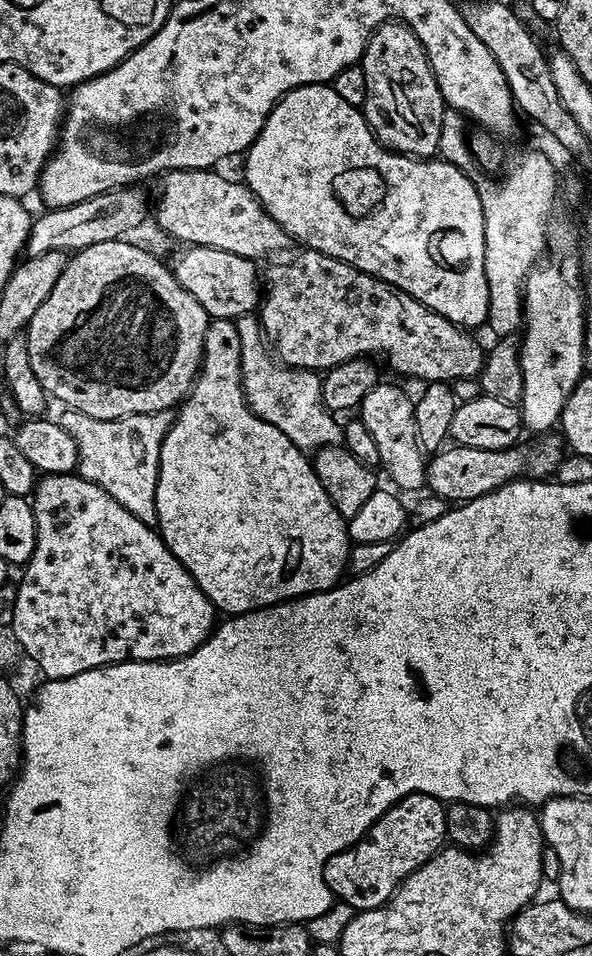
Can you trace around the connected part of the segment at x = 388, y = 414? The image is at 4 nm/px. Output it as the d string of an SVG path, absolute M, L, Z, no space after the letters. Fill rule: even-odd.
M378 382L366 398L362 398L358 409L358 418L370 430L374 442L378 445L379 467L388 471L388 476L397 484L397 489L405 488L412 492L415 488L423 489L428 479L426 453L418 442L414 410L416 409L413 397L407 396L396 384Z

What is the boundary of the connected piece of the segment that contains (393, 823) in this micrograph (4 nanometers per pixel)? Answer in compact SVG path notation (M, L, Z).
M415 792L403 796L393 808L386 810L386 814L382 814L382 818L378 818L368 827L367 834L358 843L334 853L326 862L324 880L328 884L328 889L332 891L333 897L337 901L348 904L354 910L383 908L388 899L396 893L404 877L423 866L431 856L435 856L440 851L445 843L448 831L444 809L445 805L442 801L430 794Z

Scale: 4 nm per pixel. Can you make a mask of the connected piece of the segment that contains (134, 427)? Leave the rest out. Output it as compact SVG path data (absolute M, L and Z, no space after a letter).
M64 410L58 422L74 438L78 446L78 474L106 490L134 518L143 524L156 524L156 487L158 486L158 462L162 442L172 429L174 419L171 411L130 414L122 418L90 418L82 414Z

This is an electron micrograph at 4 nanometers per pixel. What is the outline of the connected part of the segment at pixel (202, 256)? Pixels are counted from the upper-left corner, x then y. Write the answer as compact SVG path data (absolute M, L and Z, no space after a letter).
M188 246L183 251L176 264L171 265L171 270L178 278L182 290L190 290L190 294L198 298L198 306L202 306L202 310L206 310L209 317L235 321L237 316L257 311L262 299L262 276L259 271L256 273L257 265L253 261L245 256L230 254L230 250L214 250L210 246Z

